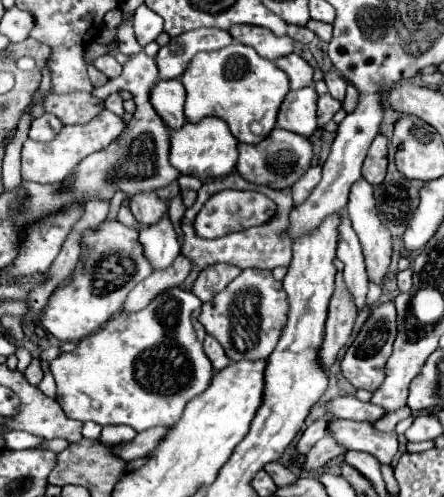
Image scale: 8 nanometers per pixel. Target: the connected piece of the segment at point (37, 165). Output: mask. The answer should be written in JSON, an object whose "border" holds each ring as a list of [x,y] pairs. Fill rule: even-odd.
{"border":[[[103,108],[87,124],[63,126],[61,132],[55,136],[55,140],[47,142],[47,144],[39,144],[39,142],[27,140],[23,144],[23,154],[21,154],[21,176],[25,180],[33,180],[33,182],[41,182],[41,184],[65,180],[83,158],[87,158],[89,154],[93,154],[97,150],[107,148],[111,142],[117,140],[117,136],[123,130],[125,130],[125,122],[119,116],[115,116],[111,110]]]}

